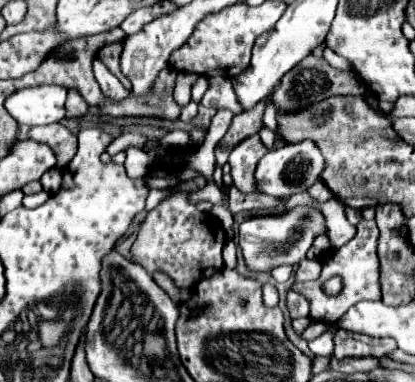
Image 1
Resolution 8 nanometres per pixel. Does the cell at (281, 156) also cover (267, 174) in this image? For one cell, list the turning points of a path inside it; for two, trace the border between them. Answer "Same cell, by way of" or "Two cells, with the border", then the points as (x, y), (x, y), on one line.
Same cell, by way of (277, 167)

